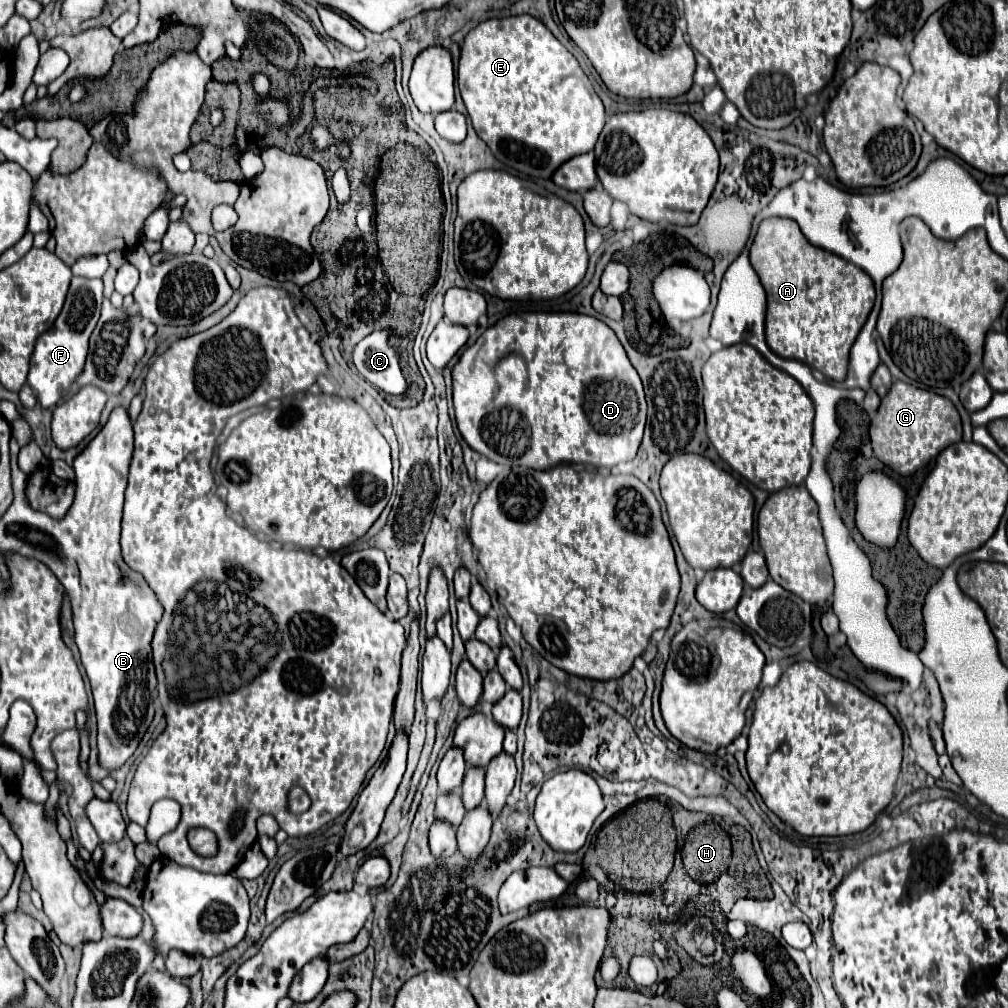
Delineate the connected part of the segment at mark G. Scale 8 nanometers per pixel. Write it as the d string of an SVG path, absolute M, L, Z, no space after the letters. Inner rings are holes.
M895 381L893 389L881 399L881 407L869 427L875 457L905 477L927 465L945 447L959 443L961 433L961 417L949 399L903 381Z

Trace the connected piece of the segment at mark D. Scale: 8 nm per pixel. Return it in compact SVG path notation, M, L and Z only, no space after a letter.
M511 313L467 347L453 369L457 427L471 449L501 465L549 469L557 463L589 463L611 469L635 459L647 421L641 377L621 341L603 321L581 313Z

